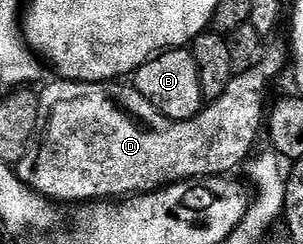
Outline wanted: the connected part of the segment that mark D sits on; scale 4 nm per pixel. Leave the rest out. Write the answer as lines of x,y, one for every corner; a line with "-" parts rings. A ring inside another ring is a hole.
267,45
257,64
248,68
248,72
235,74
228,88
224,88
224,96
220,96
220,100
203,105
195,118
183,122
173,122
168,120
168,116
156,112
156,108
140,96
133,84
123,84
118,80
73,82
67,78
47,81
38,94
38,131
26,155
16,163
18,179
34,193
55,203
89,204
95,200
118,200
123,196
149,194
164,186
195,178
233,175
234,169
245,167
255,153
254,145
258,142
258,133
263,133
264,115
268,110
266,93
285,66
287,69
287,47
285,50
282,46

